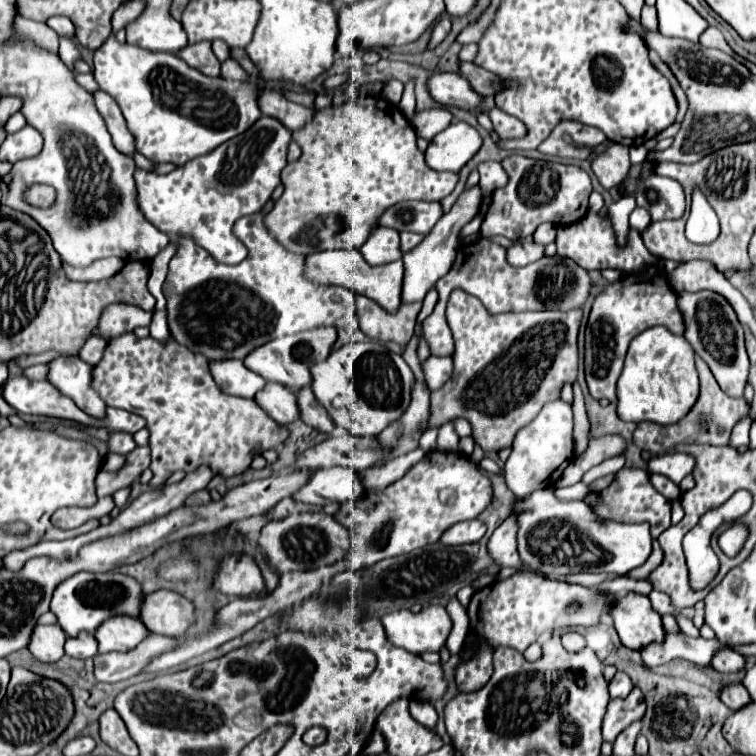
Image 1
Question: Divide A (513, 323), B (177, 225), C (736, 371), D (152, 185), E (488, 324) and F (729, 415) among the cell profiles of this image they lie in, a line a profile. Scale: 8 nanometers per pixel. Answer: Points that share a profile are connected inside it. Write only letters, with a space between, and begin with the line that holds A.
A E
B D
C
F

